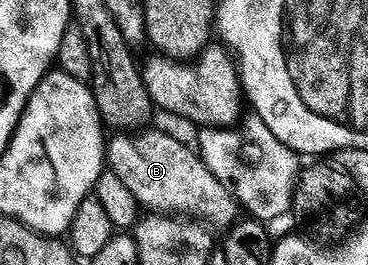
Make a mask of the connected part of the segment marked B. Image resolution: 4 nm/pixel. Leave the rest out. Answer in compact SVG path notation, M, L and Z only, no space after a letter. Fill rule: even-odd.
M145 132L133 136L114 136L114 141L112 138L107 145L108 168L119 175L119 179L123 179L142 210L153 215L172 215L177 219L194 217L217 229L228 230L238 220L237 211L239 212L239 205L228 187L179 138L172 137L169 133Z

